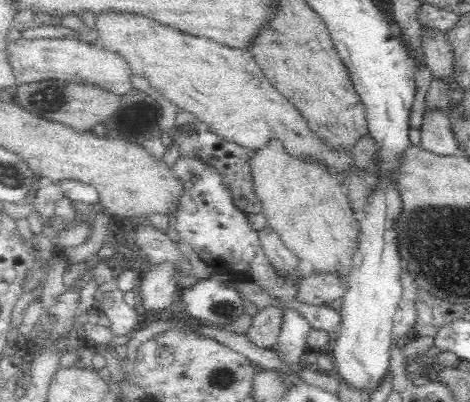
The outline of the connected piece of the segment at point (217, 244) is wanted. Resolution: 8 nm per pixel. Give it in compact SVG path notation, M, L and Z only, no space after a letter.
M177 159L171 171L182 188L175 203L177 222L174 226L180 239L192 246L201 261L213 267L218 274L227 275L230 282L257 285L264 295L297 312L309 322L310 327L337 334L341 322L338 311L327 306L313 306L297 298L298 289L286 283L276 273L265 255L258 231L251 228L247 215L233 206L231 196L222 189L214 171L203 167L197 159Z

